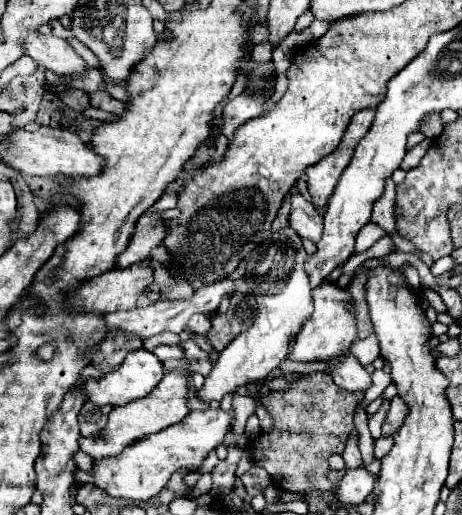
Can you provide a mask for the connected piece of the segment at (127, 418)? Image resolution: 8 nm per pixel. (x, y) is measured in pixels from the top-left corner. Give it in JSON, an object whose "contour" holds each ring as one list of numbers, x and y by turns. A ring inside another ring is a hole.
{"contour":[[170,370,164,374,162,382,144,398,128,402,126,406,116,406,110,412,110,418,106,426,98,433,95,440,87,440,81,437,80,448,91,458,104,458,104,456,116,456,132,442,156,434,176,422,180,422,190,410,186,406,186,394,188,394,188,376,184,370]]}

